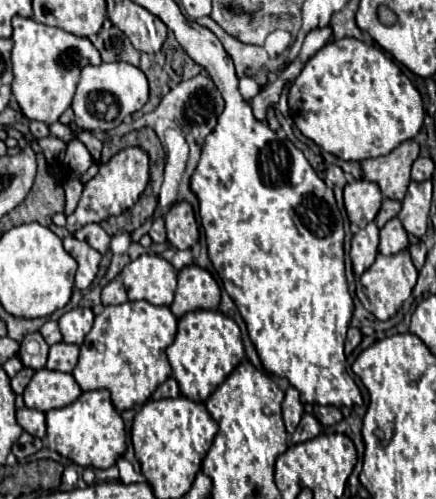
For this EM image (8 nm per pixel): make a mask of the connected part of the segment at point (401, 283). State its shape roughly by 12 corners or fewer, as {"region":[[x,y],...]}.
{"region":[[407,249],[379,253],[356,295],[387,321],[409,299],[417,269]]}

